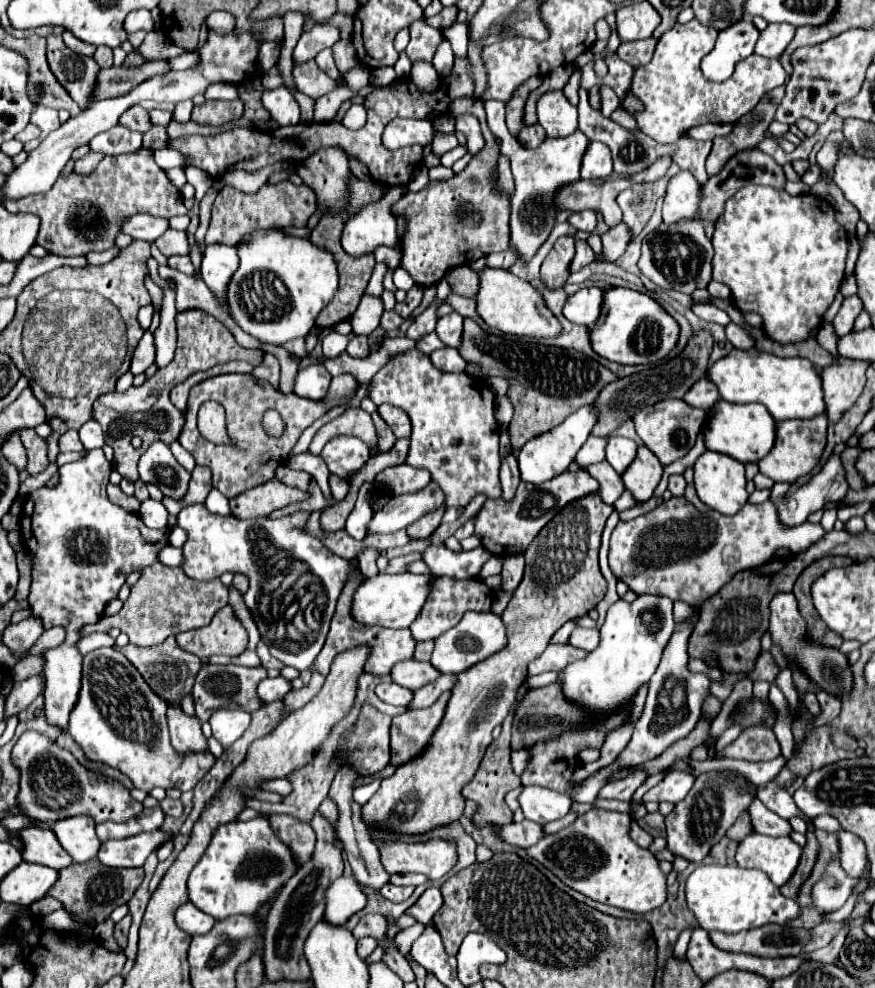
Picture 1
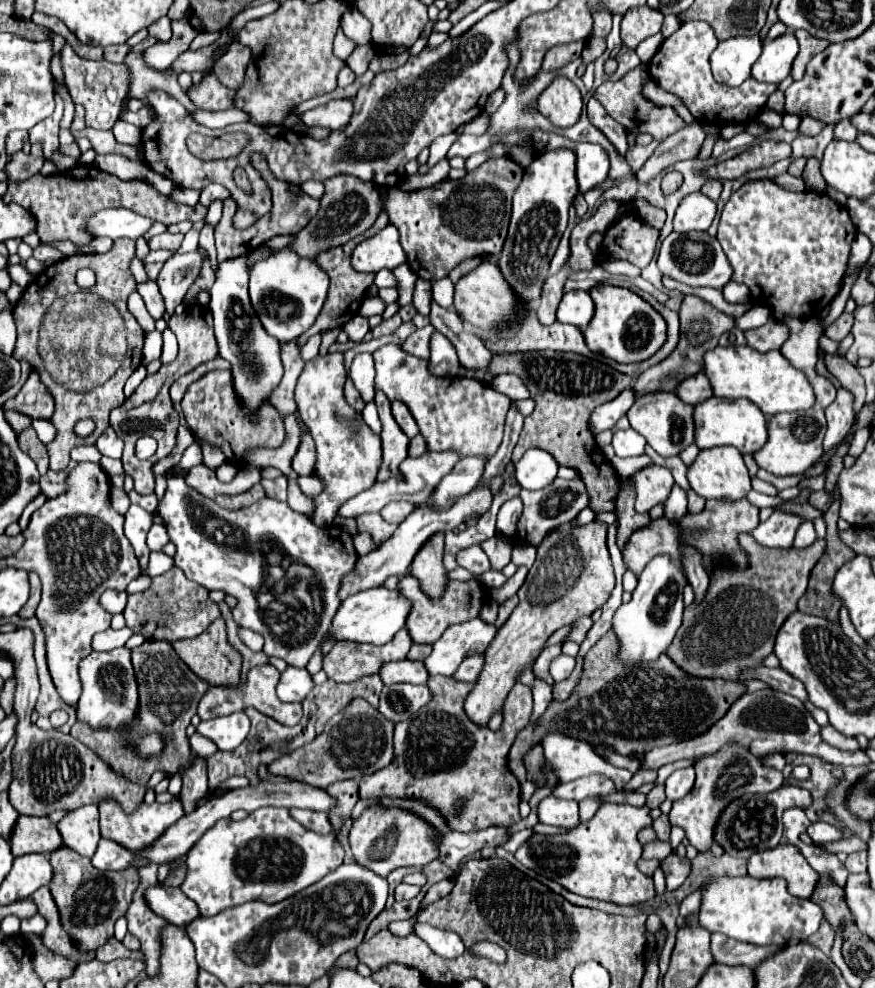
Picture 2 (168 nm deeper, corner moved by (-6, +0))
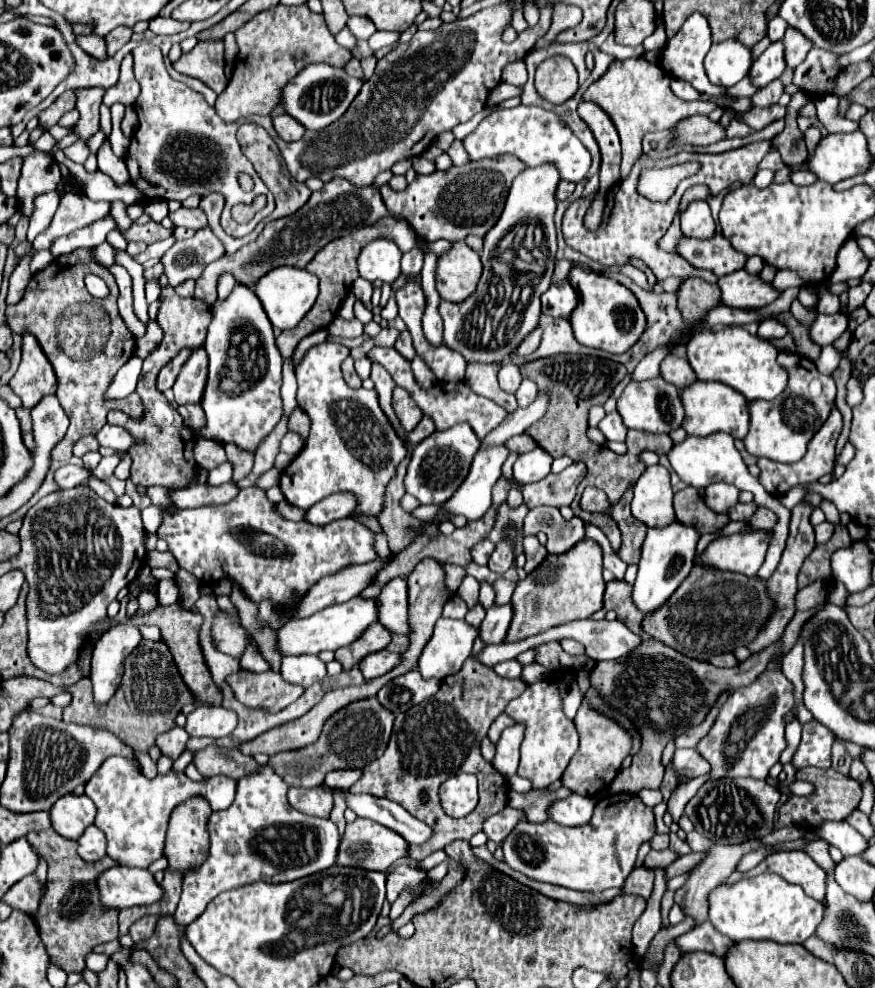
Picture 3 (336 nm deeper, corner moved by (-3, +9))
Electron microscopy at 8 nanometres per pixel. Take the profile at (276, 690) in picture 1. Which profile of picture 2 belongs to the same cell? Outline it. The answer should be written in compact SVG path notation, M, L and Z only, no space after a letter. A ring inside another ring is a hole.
M287 667L281 673L281 679L277 683L277 697L285 703L293 701L303 701L305 695L311 691L313 681L307 669L297 669L297 667Z

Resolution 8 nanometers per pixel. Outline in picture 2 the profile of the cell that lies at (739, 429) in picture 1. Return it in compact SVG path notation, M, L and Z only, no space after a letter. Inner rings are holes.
M711 397L699 405L695 405L695 445L699 449L709 447L721 447L721 445L733 445L743 455L745 453L757 453L769 439L767 431L767 419L751 405L751 401L723 401L719 397Z

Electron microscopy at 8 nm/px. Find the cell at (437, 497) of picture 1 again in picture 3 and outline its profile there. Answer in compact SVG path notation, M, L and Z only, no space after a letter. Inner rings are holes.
M538 392L536 400L534 400L530 406L518 408L516 412L508 414L506 420L504 420L498 428L494 428L494 430L482 440L482 448L484 448L484 444L504 444L504 442L510 440L512 436L526 432L534 422L538 422L538 420L546 414L548 402L550 402L548 394L546 394L546 392Z

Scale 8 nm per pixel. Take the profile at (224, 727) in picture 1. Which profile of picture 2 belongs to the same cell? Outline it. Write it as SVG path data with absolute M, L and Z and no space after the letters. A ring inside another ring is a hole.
M239 711L225 717L201 721L197 731L213 739L221 751L231 751L245 741L249 733L249 717L243 711Z

